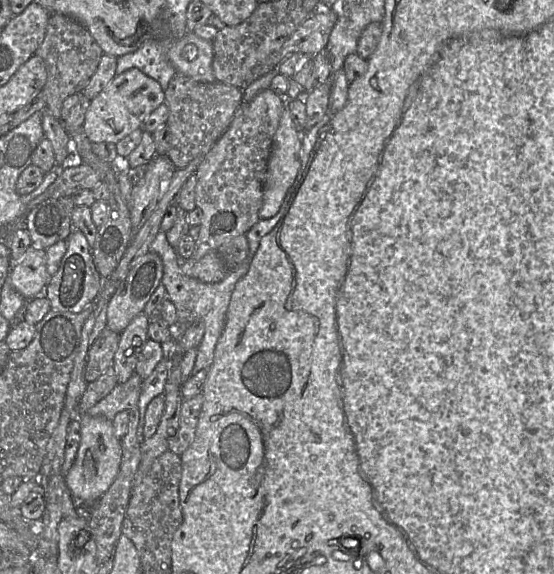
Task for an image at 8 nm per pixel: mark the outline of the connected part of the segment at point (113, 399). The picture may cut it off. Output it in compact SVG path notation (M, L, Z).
M134 373L125 383L117 384L106 397L86 413L92 417L103 416L113 420L117 413L138 407L142 381L143 379Z

